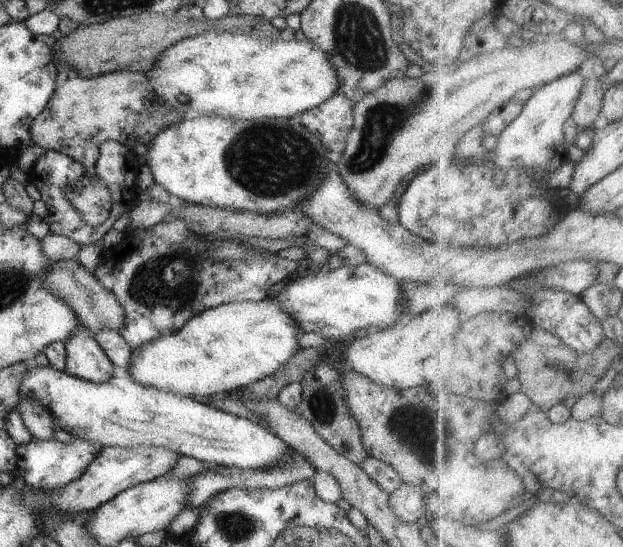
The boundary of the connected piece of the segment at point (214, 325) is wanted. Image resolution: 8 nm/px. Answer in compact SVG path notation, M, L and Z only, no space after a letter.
M268 297L261 302L232 302L222 304L202 313L197 313L174 333L164 334L133 350L126 369L134 381L155 387L163 392L172 392L195 400L205 400L211 395L235 390L241 391L251 383L272 375L288 363L300 350L297 335L302 332L297 323L281 307L276 299Z

